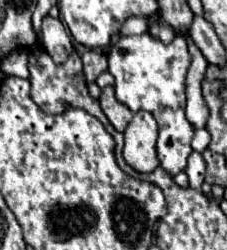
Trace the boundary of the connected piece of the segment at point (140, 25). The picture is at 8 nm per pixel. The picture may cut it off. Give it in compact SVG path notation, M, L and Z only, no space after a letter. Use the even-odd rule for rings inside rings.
M135 17L135 21L125 21L125 23L121 25L119 35L121 35L121 37L139 35L139 33L145 33L147 29L149 29L149 23L145 21L145 17Z

